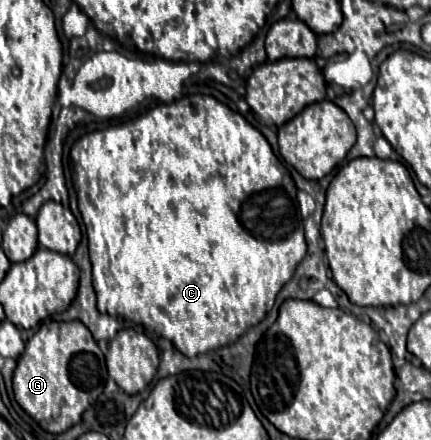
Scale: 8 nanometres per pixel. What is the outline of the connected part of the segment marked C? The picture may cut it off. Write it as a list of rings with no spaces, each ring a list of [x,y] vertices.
[[[184,96],[172,104],[160,104],[146,112],[144,116],[126,122],[122,126],[90,132],[76,140],[70,158],[76,166],[76,192],[78,208],[86,226],[90,262],[92,262],[92,282],[98,294],[98,308],[102,314],[122,316],[144,328],[150,328],[162,338],[168,338],[184,356],[194,358],[208,350],[216,350],[236,342],[248,328],[260,324],[268,310],[274,306],[274,298],[280,288],[294,276],[296,266],[306,254],[304,224],[298,216],[296,186],[290,176],[286,178],[286,168],[274,156],[268,140],[252,128],[240,114],[232,112],[228,106],[220,104],[212,96]]]

